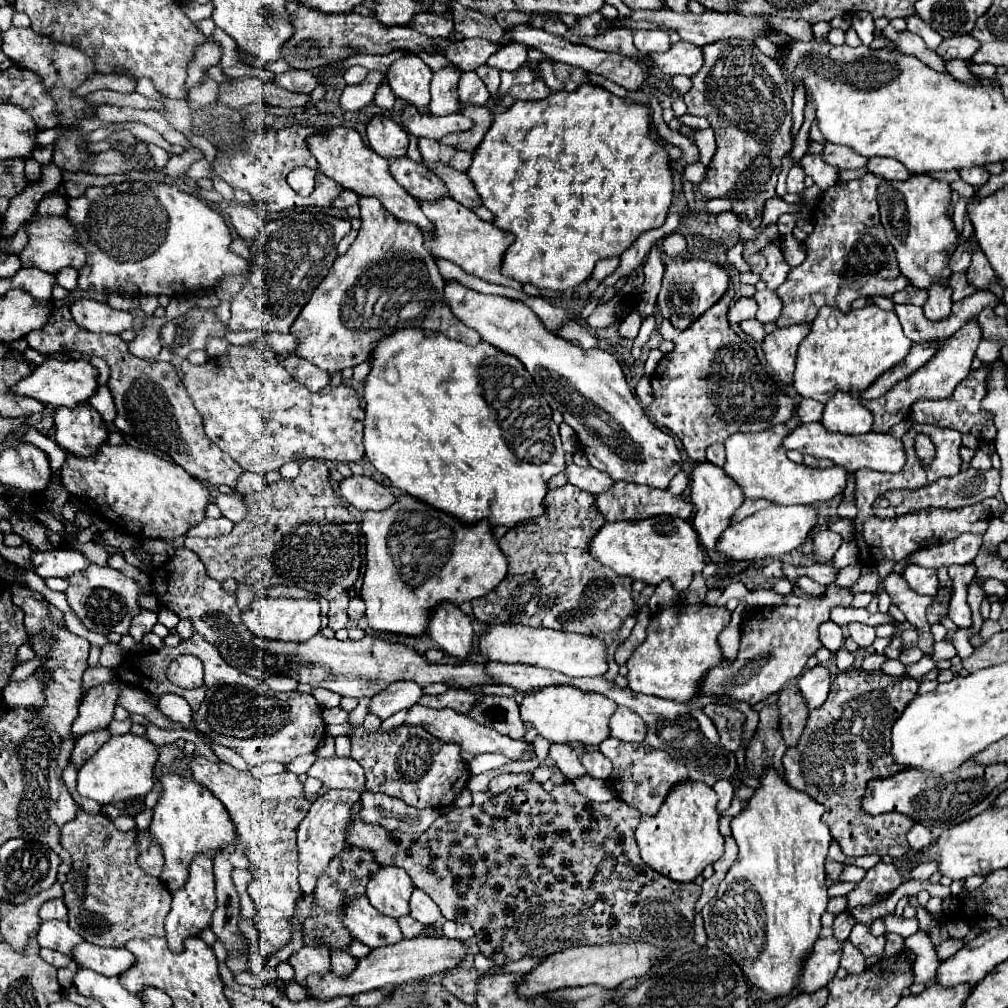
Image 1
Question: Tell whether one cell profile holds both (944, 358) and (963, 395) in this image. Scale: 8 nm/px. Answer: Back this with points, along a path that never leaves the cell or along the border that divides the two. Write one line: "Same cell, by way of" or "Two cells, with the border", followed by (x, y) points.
Two cells, with the border (909, 417), (914, 402), (921, 399), (939, 400), (947, 398), (971, 371)

